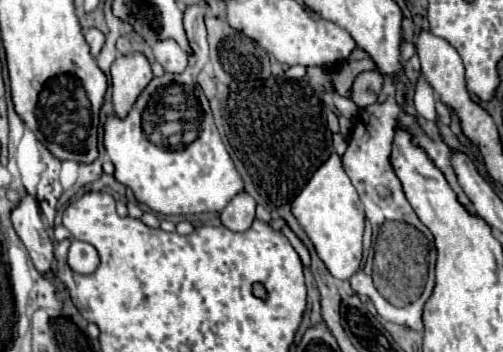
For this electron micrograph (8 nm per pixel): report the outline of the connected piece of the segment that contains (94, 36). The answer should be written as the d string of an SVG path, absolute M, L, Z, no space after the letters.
M91 28L91 30L85 32L85 40L87 40L87 44L91 46L91 54L93 54L93 56L99 56L99 52L101 52L101 48L103 48L103 44L105 44L103 32L97 30L97 28Z

